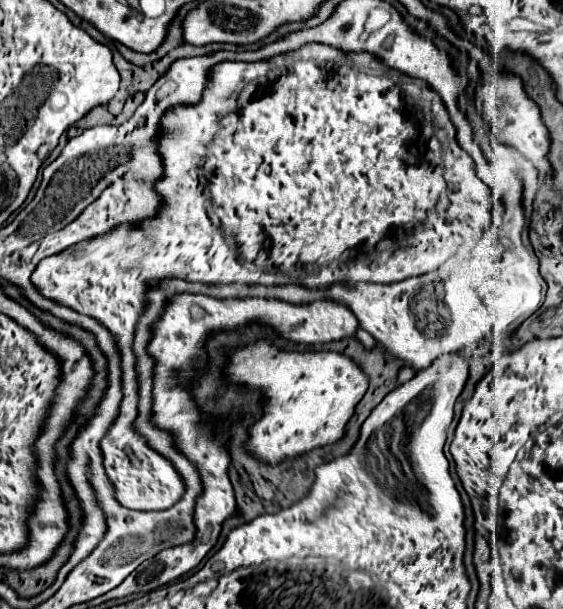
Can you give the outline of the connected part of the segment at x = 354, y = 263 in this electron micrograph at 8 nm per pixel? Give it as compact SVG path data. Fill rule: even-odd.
M304 45L304 47L302 47L302 49L298 49L298 51L294 51L294 53L286 53L286 55L278 55L278 57L274 57L274 59L268 59L268 61L258 61L258 63L236 63L236 61L224 61L224 63L220 63L220 65L216 65L216 67L214 67L214 71L212 71L212 75L210 75L210 85L208 85L208 87L206 87L206 91L204 91L204 97L202 97L202 101L200 101L200 103L198 103L198 105L184 105L184 107L180 107L180 109L172 109L172 111L168 111L168 113L166 113L166 117L164 117L164 119L162 119L162 127L164 127L164 133L162 133L162 141L160 141L160 155L162 155L162 159L164 159L164 167L166 167L166 169L164 169L164 179L162 179L162 183L158 183L158 185L156 185L156 189L158 189L158 193L162 193L162 195L164 195L164 199L166 199L166 201L164 201L164 209L162 209L162 211L160 211L160 215L158 215L158 217L156 217L156 219L152 219L152 221L144 221L144 223L142 223L142 227L118 227L118 229L114 229L114 228L115 228L115 227L117 227L117 226L119 226L119 225L120 225L120 211L122 211L122 197L120 197L120 195L122 195L122 185L118 185L118 183L112 183L112 185L110 185L110 187L106 187L106 189L104 189L104 191L102 191L102 195L100 195L100 197L98 197L98 201L94 201L94 203L90 203L90 209L86 209L86 213L82 213L82 217L78 217L78 221L72 221L72 223L70 223L70 225L66 225L66 229L60 229L60 231L58 231L58 233L52 233L52 235L50 235L50 237L42 237L42 241L34 241L34 245L30 245L30 247L28 247L28 249L26 249L26 253L22 253L22 261L20 261L20 263L22 263L22 265L26 265L26 261L28 261L28 255L34 255L34 259L36 259L36 265L38 265L38 267L36 267L36 269L34 269L34 273L32 273L32 277L30 277L30 281L32 281L32 285L34 285L34 287L36 287L36 291L38 291L38 293L40 293L40 295L44 295L44 297L46 297L46 299L50 299L50 301L54 301L54 303L58 303L58 305L64 305L64 307L70 307L70 309L74 309L74 311L76 311L76 313L82 313L82 315L88 315L88 317L92 317L92 319L96 319L96 321L98 321L98 323L100 323L100 325L104 325L104 327L106 327L106 331L105 331L105 336L106 336L106 337L104 337L104 331L100 331L100 333L94 333L94 339L96 339L96 343L98 343L98 347L100 347L100 351L102 351L102 353L104 353L104 357L106 357L106 361L108 361L108 375L106 375L106 379L108 379L108 387L106 387L106 391L104 391L104 397L102 397L102 399L100 399L100 403L98 403L98 407L96 407L96 409L94 409L94 413L92 413L92 417L90 417L90 419L88 419L88 421L86 421L86 423L84 423L84 435L86 435L86 441L88 441L88 473L86 473L86 477L88 477L88 483L90 483L90 481L94 481L94 475L96 475L96 469L98 469L98 465L104 465L104 471L106 471L106 475L108 475L108 481L110 481L110 483L112 483L112 485L114 485L114 497L116 497L116 499L118 499L118 503L120 503L120 505L122 505L122 507L126 507L126 509L134 509L134 511L162 511L162 509L168 509L168 507L172 507L172 505L174 505L174 503L176 503L176 501L178 501L178 499L180 499L180 497L182 497L182 493L184 493L184 483L182 483L182 479L180 479L180 475L178 475L178 473L176 473L176 469L174 469L174 467L172 467L172 463L170 463L170 461L166 461L166 459L176 459L176 457L178 457L178 455L182 455L182 453L180 453L180 451L178 451L178 449L176 449L176 447L174 447L174 443L172 443L172 435L170 435L170 433L166 433L166 431L162 431L162 429L158 429L158 427L154 427L154 425L152 425L152 414L151 414L151 408L152 408L152 387L153 387L153 381L152 381L152 377L153 377L153 374L154 374L154 372L153 372L153 370L154 370L154 359L152 359L152 357L150 357L150 354L149 354L149 353L146 353L146 351L144 351L144 349L146 349L146 345L148 345L148 339L150 339L150 337L148 337L148 335L150 335L150 325L152 325L152 323L154 323L154 321L157 321L157 320L158 320L158 319L159 319L159 317L160 317L160 313L162 313L162 309L164 309L164 303L166 303L166 299L170 299L170 297L172 297L172 295L176 295L176 293L204 293L204 295L210 295L210 297L218 297L218 299L224 299L224 297L276 297L276 299L282 299L282 301L288 301L288 303L312 303L312 301L316 301L316 299L320 299L320 297L322 297L322 293L326 293L326 288L328 288L328 287L329 287L329 286L330 286L330 284L331 284L331 285L332 285L332 284L334 284L334 283L341 283L341 284L343 284L343 285L354 285L354 284L356 284L356 283L358 283L358 282L370 282L370 283L394 283L394 281L402 281L402 279L408 279L408 277L416 277L416 275L424 275L424 273L428 273L428 271L434 271L434 269L438 269L438 265L442 265L442 263L444 263L444 261L446 261L446 259L448 259L448 257L452 257L452 255L454 255L454 253L456 253L456 251L458 251L458 247L460 247L460 245L462 245L462 243L466 243L466 241L468 241L468 239L478 239L478 237L480 237L480 233L482 233L482 231L484 231L484 229L486 229L486 227L488 227L488 225L490 225L490 223L492 223L492 209L494 209L494 199L492 199L492 193L490 193L490 187L488 187L488 185L486 185L486 183L483 183L483 182L482 182L482 181L481 181L481 180L480 180L480 179L478 179L478 178L477 178L477 176L476 176L476 174L475 174L475 170L474 170L474 167L472 167L472 158L471 158L471 157L470 157L470 156L469 156L469 155L468 155L468 154L467 154L467 153L466 153L466 152L465 152L465 151L464 151L464 150L463 150L463 149L460 149L460 147L458 147L458 142L457 142L457 140L456 140L456 130L455 130L455 128L454 128L454 126L453 126L453 125L452 125L452 123L451 123L451 121L450 121L450 117L449 117L449 115L448 115L448 113L447 113L447 111L446 111L446 109L445 109L445 106L444 106L444 104L443 104L443 103L442 103L442 100L441 100L441 98L440 98L440 96L439 96L439 95L438 95L438 93L436 93L436 92L435 92L435 91L434 91L434 90L432 90L432 89L430 89L430 87L428 87L428 86L425 86L425 87L424 87L424 88L423 88L423 90L422 90L422 95L421 95L421 100L422 100L422 101L431 101L431 109L432 109L432 112L431 112L431 115L430 115L430 117L431 117L431 120L432 120L432 121L433 121L433 122L434 122L434 123L435 123L435 124L436 124L436 125L437 125L437 127L438 127L438 128L439 128L439 129L443 129L443 130L446 130L446 132L447 132L447 133L446 133L446 137L447 137L447 141L445 141L445 142L443 142L443 144L442 144L442 157L440 157L440 149L438 149L438 155L436 155L436 153L434 153L434 149L432 149L432 145L434 145L434 143L432 143L432 137L436 137L436 135L434 135L434 133L436 133L436 129L434 129L434 131L432 131L432 133L430 133L430 129L424 129L424 127L426 127L426 123L422 123L422 121L418 121L418 119L416 119L416 117L412 117L412 115L410 115L410 111L408 111L408 105L406 105L406 101L404 101L404 95L402 95L402 91L400 91L400 87L398 87L398 83L400 83L400 81L410 81L410 79L408 79L408 77L404 77L404 75L402 75L402 73L398 73L398 71L392 71L392 69L386 69L386 67L384 67L384 65L382 65L382 63L380 63L380 61L376 61L376 59L372 59L372 57L370 57L370 55L366 55L366 53L358 53L358 55L344 55L344 53L342 53L342 51L340 51L340 53L338 53L338 51L336 51L336 49L332 49L332 47L326 47L326 45ZM180 161L190 161L190 163L188 163L188 167L190 167L190 169L182 169L182 165L180 165ZM332 261L338 261L338 267L334 267L334 265L328 265L328 263L332 263ZM158 277L180 277L180 279L186 279L186 281L178 281L178 279L174 279L174 281L162 281L162 289L148 289L148 281L150 281L150 279L158 279ZM196 281L198 281L198 283L234 283L234 281L240 281L240 283L258 283L258 285L198 285L198 283L196 283ZM136 403L138 403L138 415L137 415L137 418L136 418L136 420L135 420L135 423L134 423L134 424L135 424L135 427L136 427L136 428L137 428L137 430L138 430L138 431L139 431L139 433L140 433L140 434L141 434L141 435L142 435L142 437L146 437L146 441L148 441L148 445L150 445L150 449L148 449L148 447L146 447L146 443L144 443L144 439L142 439L142 437L140 437L140 435L136 435L136 431L132 431L132 419L134 419L134 417L136 417Z

